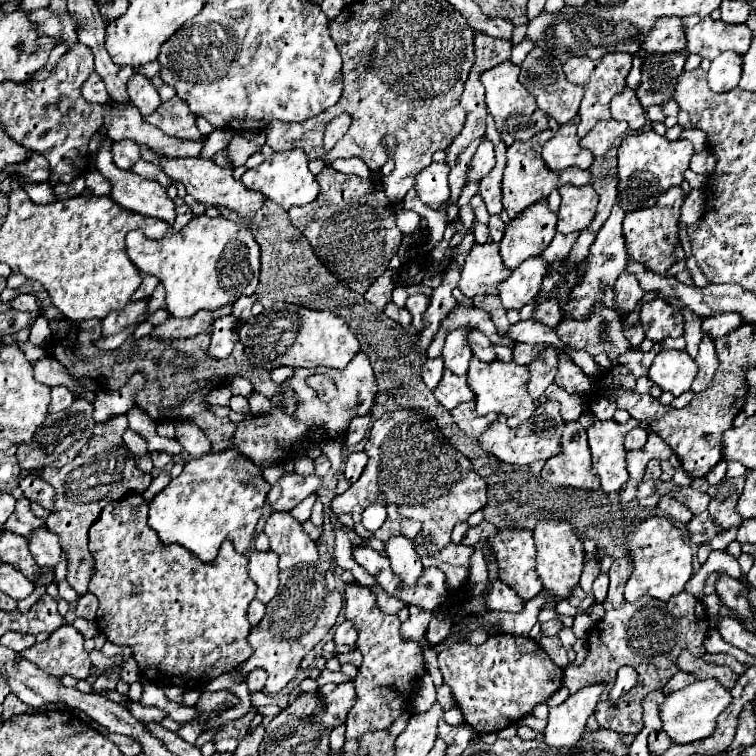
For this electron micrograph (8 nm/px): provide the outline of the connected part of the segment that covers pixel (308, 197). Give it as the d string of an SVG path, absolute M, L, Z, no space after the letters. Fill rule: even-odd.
M292 149L292 151L282 151L282 153L274 153L270 159L266 159L260 167L256 169L248 169L242 177L242 183L246 189L254 189L260 191L262 195L266 195L268 199L272 199L274 203L278 203L280 207L284 207L286 211L290 207L296 205L308 205L312 203L318 193L318 181L316 177L310 173L308 169L308 159L306 153L302 149Z

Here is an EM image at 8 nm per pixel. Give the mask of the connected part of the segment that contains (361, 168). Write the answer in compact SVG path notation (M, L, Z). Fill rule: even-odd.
M336 159L334 163L330 163L336 171L346 173L346 175L358 175L358 177L372 177L372 171L366 167L366 163L362 159Z

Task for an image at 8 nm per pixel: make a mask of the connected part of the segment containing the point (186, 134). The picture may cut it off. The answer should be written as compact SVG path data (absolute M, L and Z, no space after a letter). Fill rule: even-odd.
M172 97L172 101L168 101L168 107L160 105L152 115L144 117L144 121L158 127L170 137L194 139L194 141L204 139L196 127L196 117L190 113L188 105L178 97Z

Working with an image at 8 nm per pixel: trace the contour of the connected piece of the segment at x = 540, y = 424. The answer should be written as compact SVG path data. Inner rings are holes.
M542 401L536 407L530 421L522 423L516 429L506 425L506 417L498 415L498 419L488 427L488 431L478 437L478 441L480 441L484 451L492 453L502 463L530 465L538 459L548 459L548 457L554 457L562 451L562 447L560 447L562 431L564 431L564 419L560 417L560 405L556 401Z

